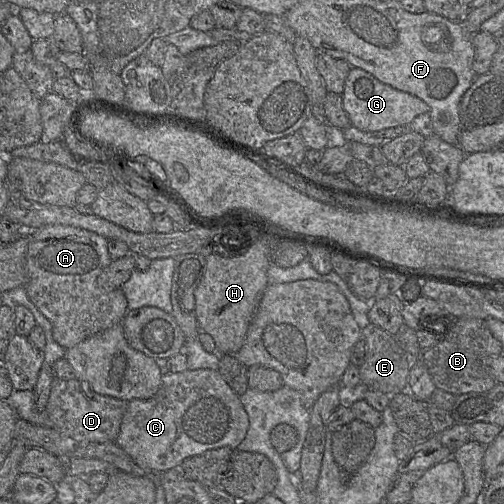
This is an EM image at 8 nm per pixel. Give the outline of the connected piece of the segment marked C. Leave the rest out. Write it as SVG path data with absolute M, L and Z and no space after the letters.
M197 369L162 376L158 391L149 399L128 403L115 443L121 447L140 467L162 474L180 468L182 462L193 456L217 448L237 449L245 439L249 428L249 417L240 397L222 378L218 370Z

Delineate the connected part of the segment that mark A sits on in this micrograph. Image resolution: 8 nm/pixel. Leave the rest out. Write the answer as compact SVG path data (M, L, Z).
M47 225L29 231L28 281L24 288L50 321L53 339L66 350L120 323L130 311L121 288L104 292L97 285L98 276L113 261L107 247L107 238L74 226Z

